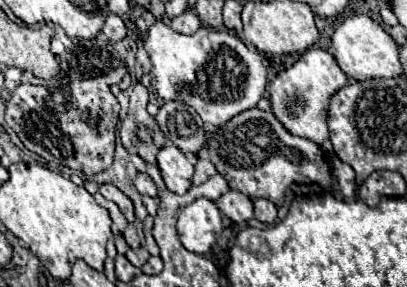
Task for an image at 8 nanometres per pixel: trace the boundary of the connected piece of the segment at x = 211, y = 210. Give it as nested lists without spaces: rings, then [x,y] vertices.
[[[195,199],[183,207],[177,217],[177,233],[183,247],[191,253],[211,253],[217,237],[223,231],[223,221],[217,205],[209,199]]]

